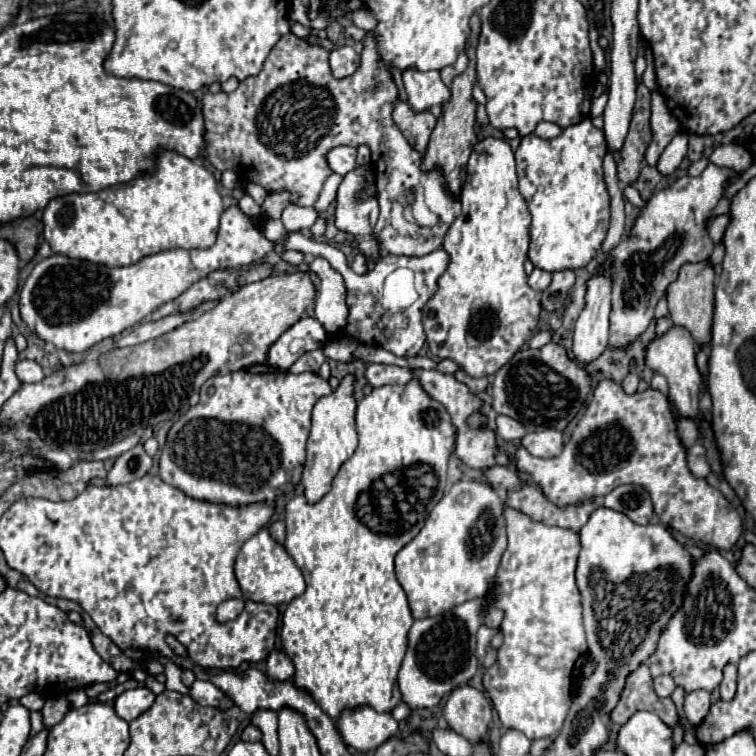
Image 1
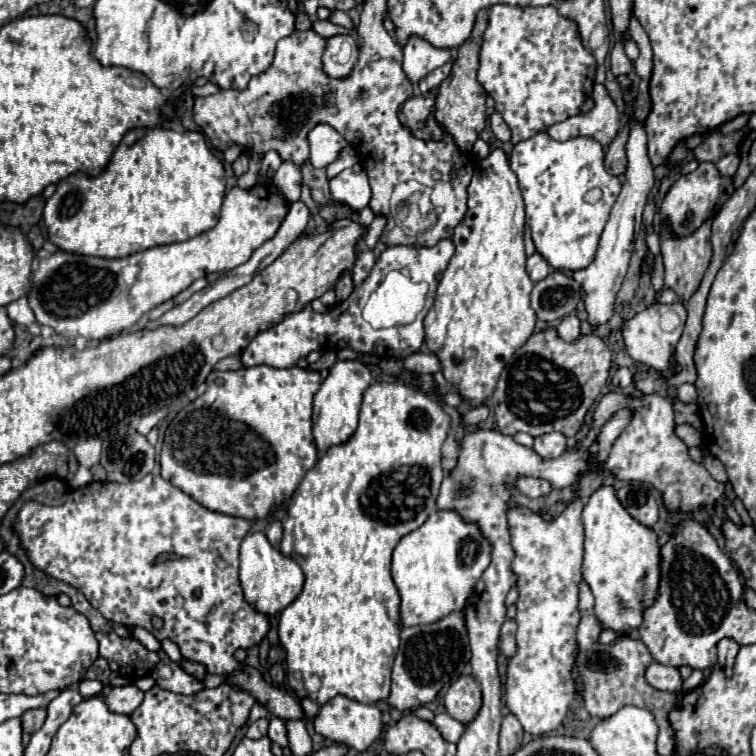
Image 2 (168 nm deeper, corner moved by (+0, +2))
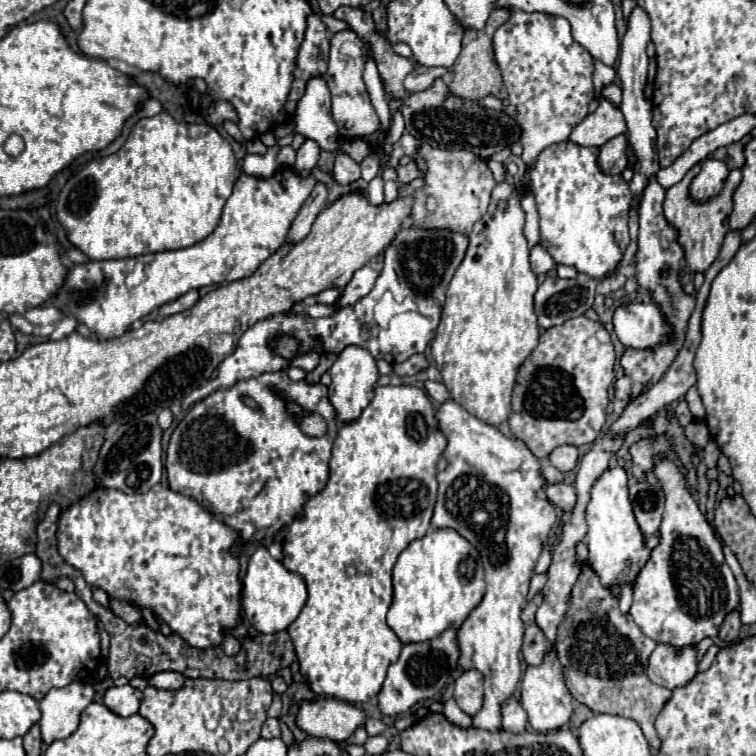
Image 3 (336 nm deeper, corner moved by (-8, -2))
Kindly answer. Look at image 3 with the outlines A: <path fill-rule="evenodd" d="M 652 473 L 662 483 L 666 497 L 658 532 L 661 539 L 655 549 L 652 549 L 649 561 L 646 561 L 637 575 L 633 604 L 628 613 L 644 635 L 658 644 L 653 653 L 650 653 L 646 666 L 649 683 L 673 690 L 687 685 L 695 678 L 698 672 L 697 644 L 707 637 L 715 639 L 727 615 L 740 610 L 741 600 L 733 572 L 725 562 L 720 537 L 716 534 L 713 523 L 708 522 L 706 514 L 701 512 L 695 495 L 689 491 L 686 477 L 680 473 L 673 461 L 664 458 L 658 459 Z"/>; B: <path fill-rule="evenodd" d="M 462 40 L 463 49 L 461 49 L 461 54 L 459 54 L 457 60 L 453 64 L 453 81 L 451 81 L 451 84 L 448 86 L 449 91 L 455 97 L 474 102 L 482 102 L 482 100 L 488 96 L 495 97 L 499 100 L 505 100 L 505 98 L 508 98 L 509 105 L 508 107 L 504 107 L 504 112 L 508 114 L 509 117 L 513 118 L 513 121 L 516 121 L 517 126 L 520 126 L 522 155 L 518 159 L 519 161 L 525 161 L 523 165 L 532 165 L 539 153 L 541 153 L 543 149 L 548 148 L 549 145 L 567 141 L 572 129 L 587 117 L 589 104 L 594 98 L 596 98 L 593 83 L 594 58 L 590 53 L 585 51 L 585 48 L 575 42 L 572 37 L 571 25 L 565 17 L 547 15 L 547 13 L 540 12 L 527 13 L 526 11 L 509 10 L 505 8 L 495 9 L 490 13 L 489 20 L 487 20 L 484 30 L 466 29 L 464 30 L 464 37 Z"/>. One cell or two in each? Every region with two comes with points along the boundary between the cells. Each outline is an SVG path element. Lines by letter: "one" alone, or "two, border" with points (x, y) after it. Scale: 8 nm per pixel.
A: two, border (658, 644), (667, 643), (677, 648), (689, 645), (695, 647)
B: two, border (511, 10), (508, 18), (494, 32), (491, 39), (493, 59), (500, 71), (508, 97)

